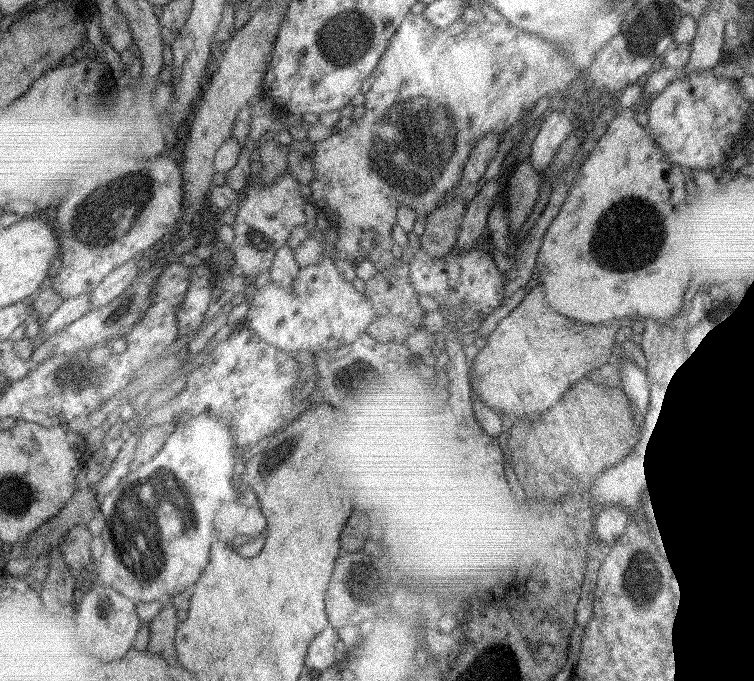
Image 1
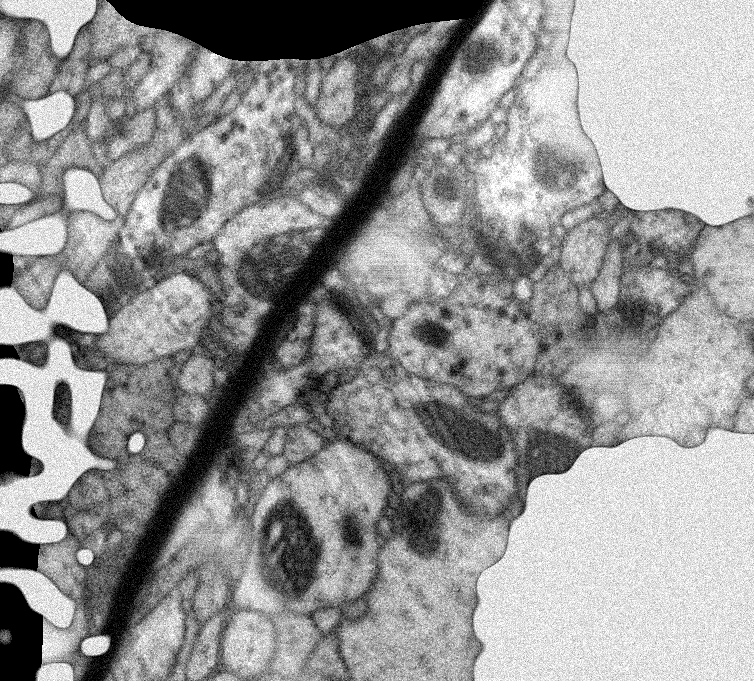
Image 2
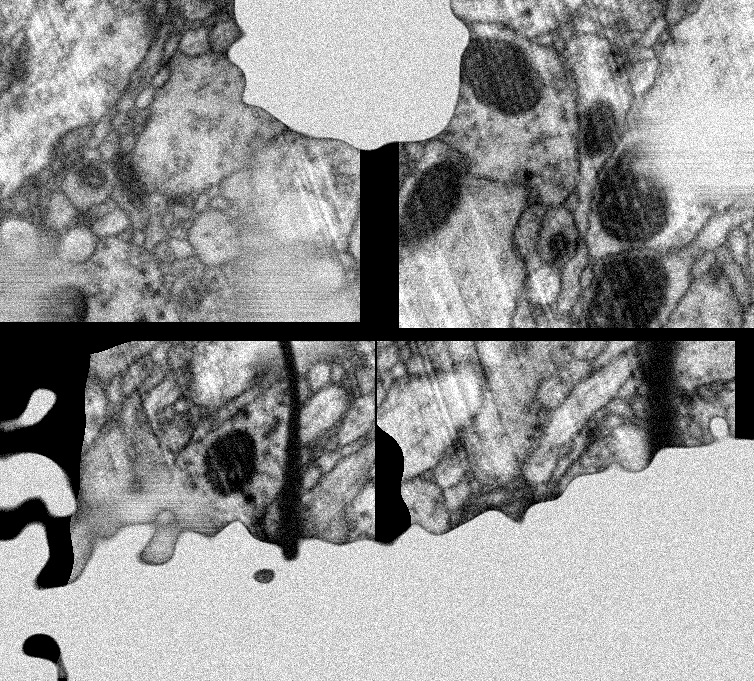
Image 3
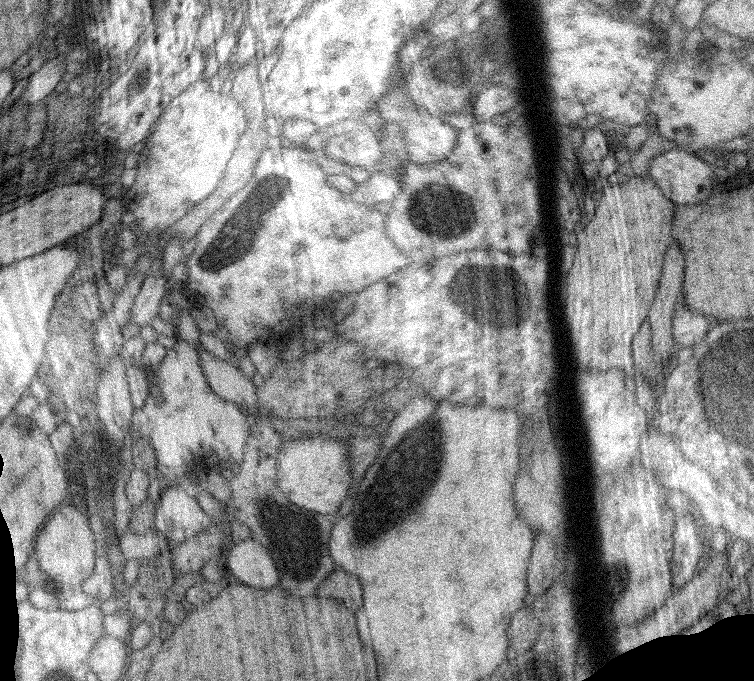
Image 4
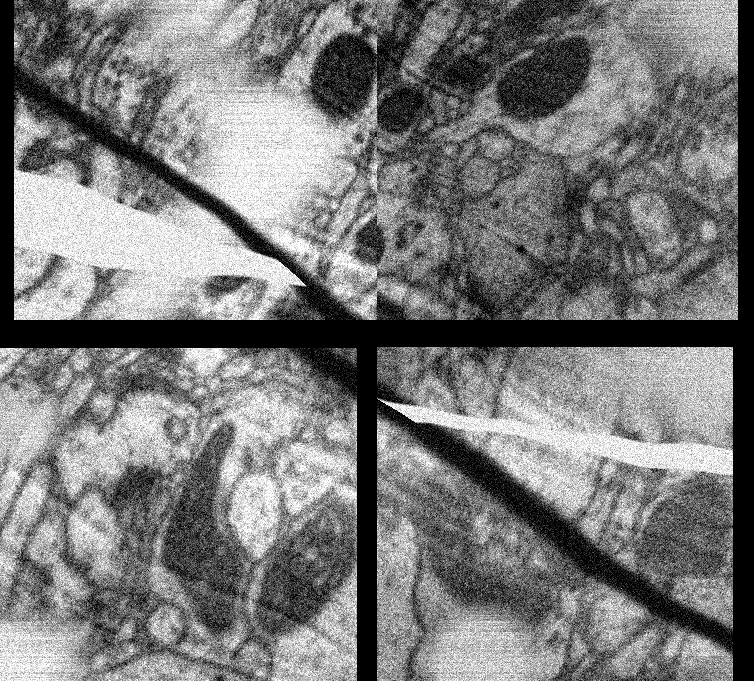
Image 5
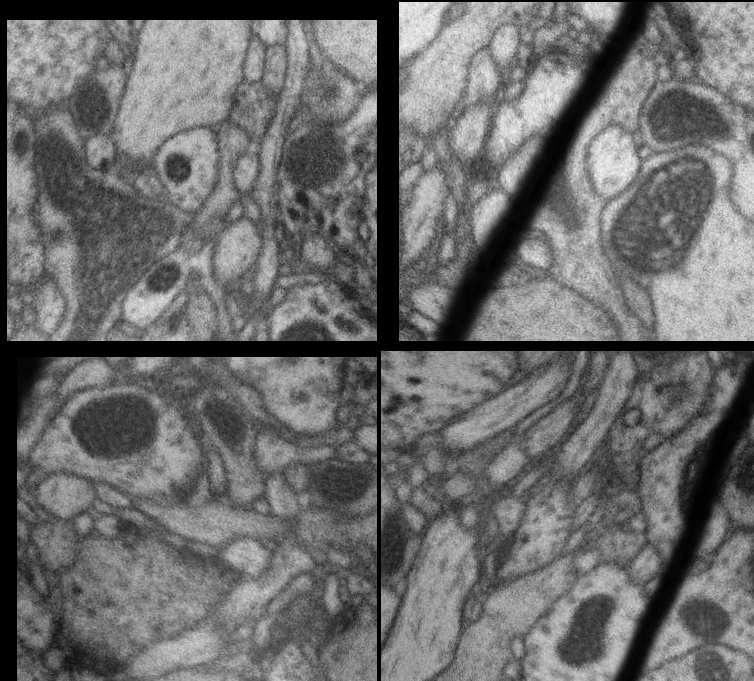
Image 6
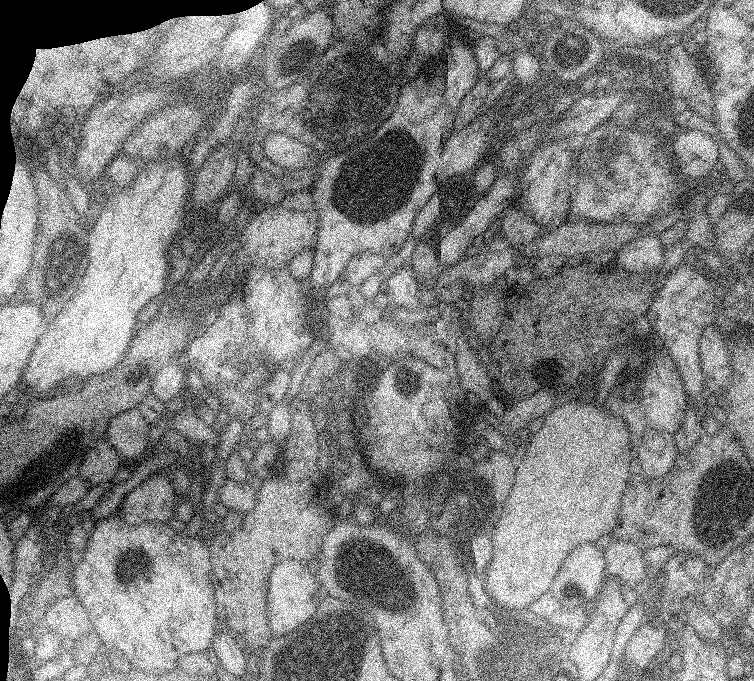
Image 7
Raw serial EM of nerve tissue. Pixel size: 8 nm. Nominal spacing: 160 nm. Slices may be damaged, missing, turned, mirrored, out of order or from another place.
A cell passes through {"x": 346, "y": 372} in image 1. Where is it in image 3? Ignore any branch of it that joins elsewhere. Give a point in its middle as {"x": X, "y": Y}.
{"x": 602, "y": 113}

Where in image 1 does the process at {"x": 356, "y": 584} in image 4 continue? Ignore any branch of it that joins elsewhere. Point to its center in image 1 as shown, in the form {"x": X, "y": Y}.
{"x": 161, "y": 640}

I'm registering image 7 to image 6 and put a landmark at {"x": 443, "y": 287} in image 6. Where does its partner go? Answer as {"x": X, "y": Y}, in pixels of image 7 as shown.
{"x": 60, "y": 595}

